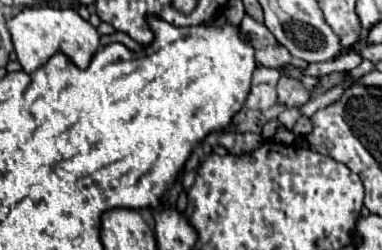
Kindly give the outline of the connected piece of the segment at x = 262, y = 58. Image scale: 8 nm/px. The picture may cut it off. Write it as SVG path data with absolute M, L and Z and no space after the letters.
M245 16L241 22L241 36L253 46L255 60L267 68L279 68L283 64L292 64L298 68L306 68L308 63L293 58L285 46L281 46L275 36L269 32L265 24L255 22L251 16Z

